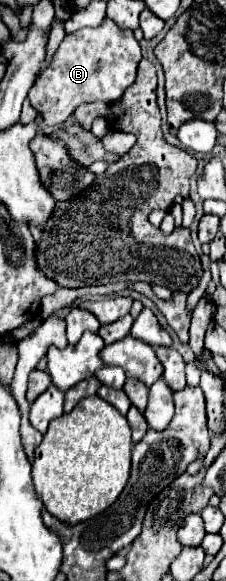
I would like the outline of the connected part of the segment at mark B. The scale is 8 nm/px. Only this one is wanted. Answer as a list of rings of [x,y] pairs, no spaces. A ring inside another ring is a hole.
[[[105,18],[97,28],[81,28],[65,36],[51,64],[29,90],[29,102],[43,116],[47,126],[61,126],[83,102],[119,100],[125,88],[135,82],[139,60],[141,48],[133,38],[133,32],[121,30],[113,20]]]

